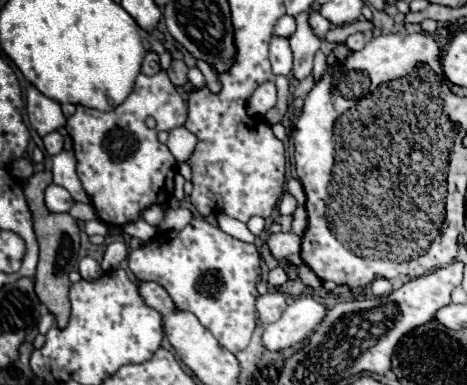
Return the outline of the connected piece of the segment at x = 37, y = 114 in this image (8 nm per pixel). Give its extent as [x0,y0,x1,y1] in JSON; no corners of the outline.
[25,85,67,136]

